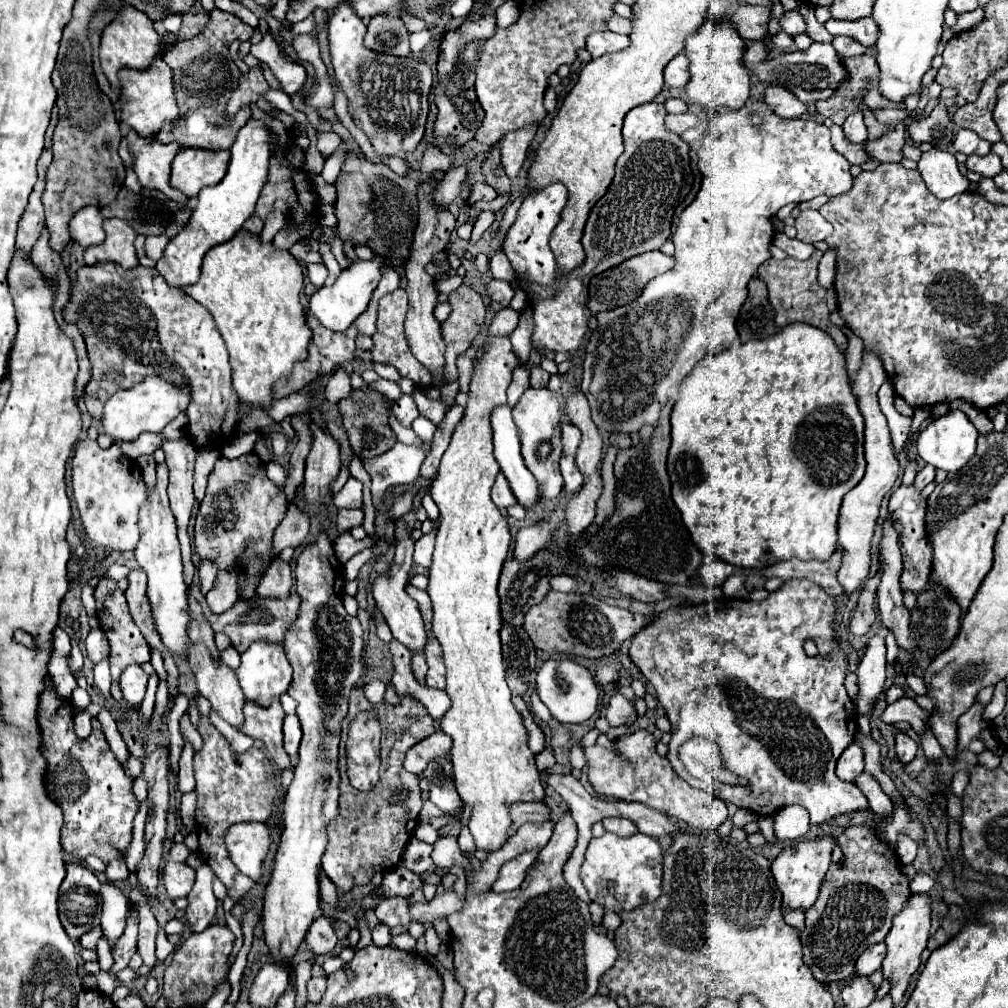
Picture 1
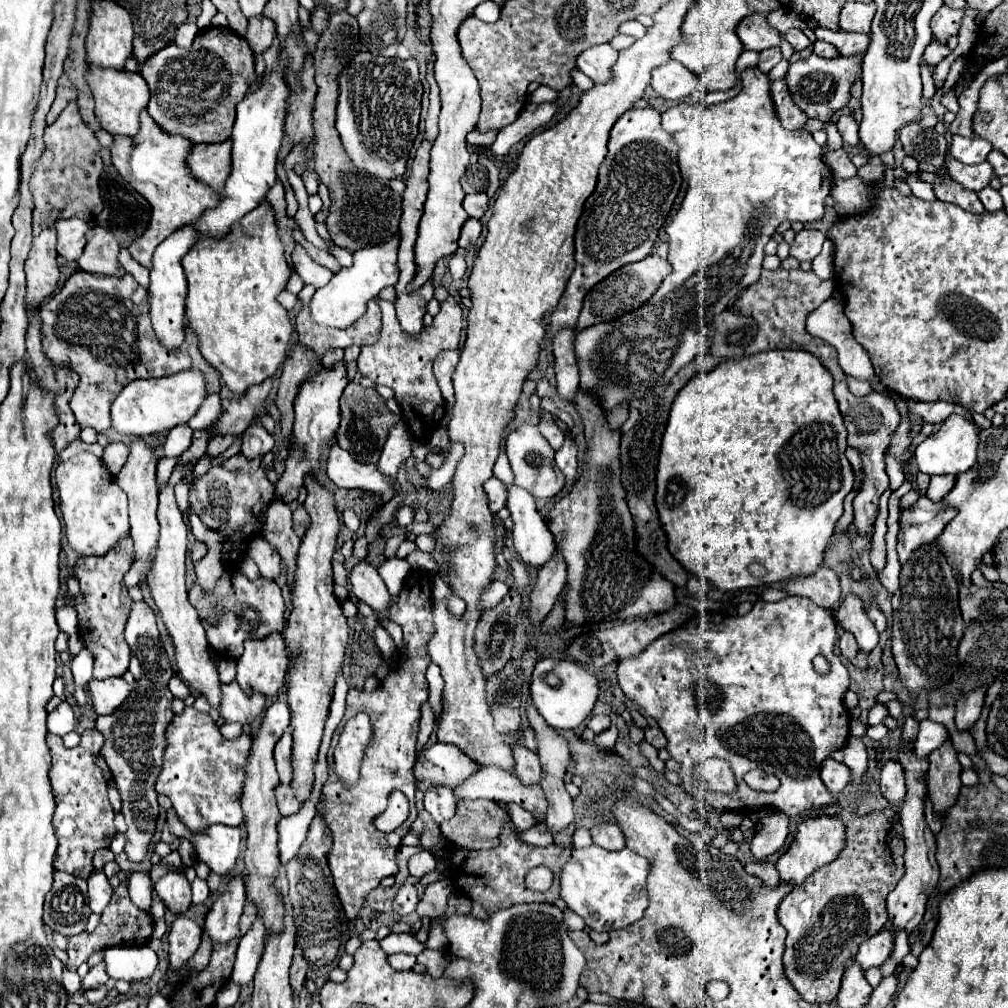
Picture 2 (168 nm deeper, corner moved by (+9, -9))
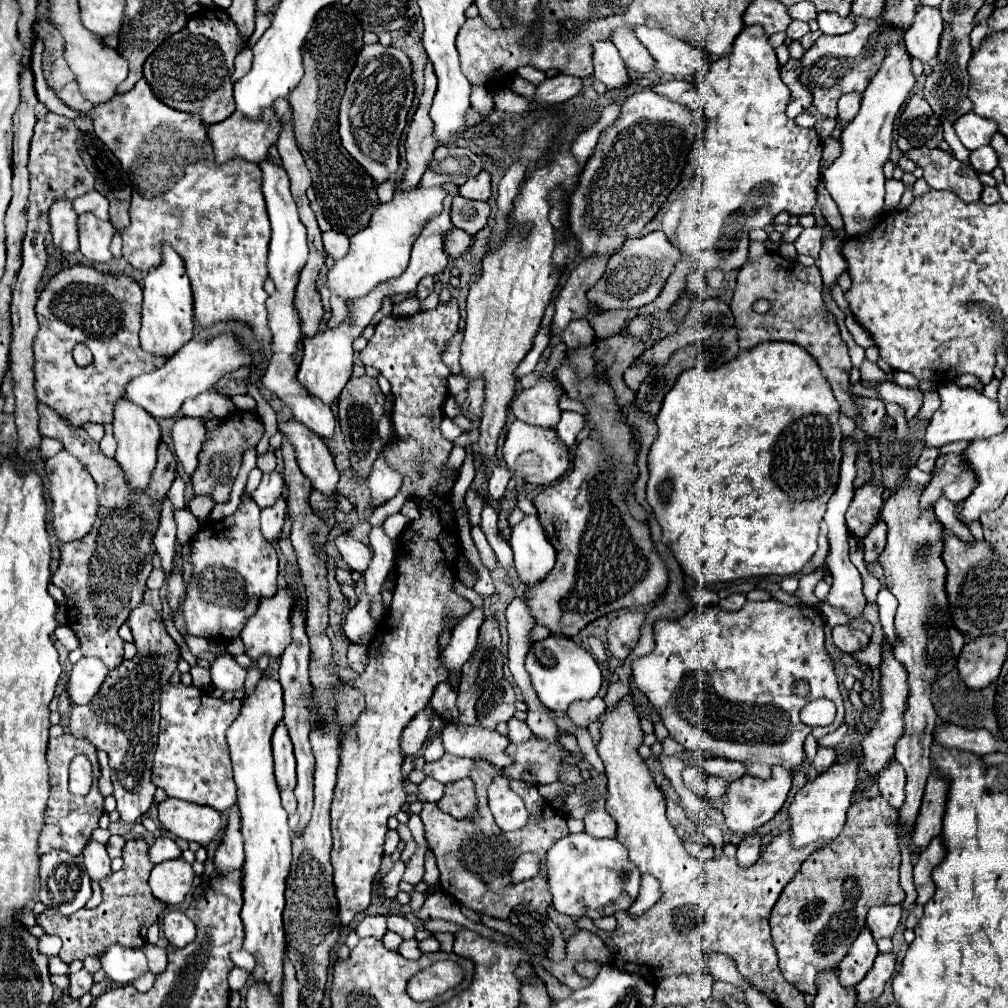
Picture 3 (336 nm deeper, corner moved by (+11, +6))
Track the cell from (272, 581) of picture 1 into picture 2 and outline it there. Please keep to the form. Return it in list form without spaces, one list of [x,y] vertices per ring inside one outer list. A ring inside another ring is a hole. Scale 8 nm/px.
[[[263,537],[259,539],[253,539],[247,547],[247,553],[255,559],[255,563],[259,565],[259,573],[263,579],[269,579],[273,581],[275,577],[279,577],[279,571],[281,571],[281,559],[279,559],[279,553],[267,543],[263,541]]]

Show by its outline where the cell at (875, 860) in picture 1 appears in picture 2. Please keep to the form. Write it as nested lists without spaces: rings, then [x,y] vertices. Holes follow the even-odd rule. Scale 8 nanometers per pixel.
[[[891,807],[851,821],[839,857],[819,867],[803,887],[795,887],[779,903],[777,919],[787,929],[785,975],[809,1003],[827,1003],[837,997],[841,977],[853,963],[859,945],[883,931],[887,923],[885,899],[903,877],[905,855],[905,845],[893,829],[895,821],[897,813]]]

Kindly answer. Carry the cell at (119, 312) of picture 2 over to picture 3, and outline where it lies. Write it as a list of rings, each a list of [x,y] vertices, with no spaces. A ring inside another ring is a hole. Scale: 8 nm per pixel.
[[[73,266],[73,268],[65,268],[61,270],[55,278],[51,278],[51,282],[47,284],[47,288],[41,292],[39,300],[37,300],[37,320],[39,320],[39,334],[35,338],[35,388],[37,388],[37,398],[39,402],[47,404],[49,408],[53,408],[57,414],[61,414],[65,420],[69,420],[73,426],[83,426],[87,422],[97,422],[97,424],[109,424],[113,420],[113,406],[115,402],[125,394],[125,384],[129,380],[133,380],[135,376],[139,374],[145,374],[145,372],[151,372],[151,370],[157,370],[159,366],[165,364],[163,358],[157,358],[157,356],[151,356],[147,352],[141,350],[141,344],[139,344],[139,328],[141,328],[141,288],[139,284],[129,278],[129,276],[109,276],[109,274],[101,274],[97,272],[95,268],[89,268],[89,266]],[[75,344],[85,344],[91,354],[93,354],[93,362],[89,366],[77,366],[75,360],[73,360],[73,348]]]

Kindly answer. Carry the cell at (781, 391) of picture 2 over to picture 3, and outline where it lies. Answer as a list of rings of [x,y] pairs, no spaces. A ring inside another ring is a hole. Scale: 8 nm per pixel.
[[[763,342],[753,350],[741,352],[729,364],[717,370],[691,368],[685,370],[669,394],[665,394],[665,402],[657,414],[659,434],[649,450],[649,480],[647,480],[647,502],[655,512],[655,518],[663,530],[661,540],[669,546],[673,556],[677,558],[683,573],[692,578],[699,587],[709,584],[751,578],[751,576],[793,576],[801,572],[801,568],[813,558],[817,550],[819,524],[825,514],[825,506],[831,494],[837,488],[839,480],[839,464],[841,464],[841,428],[837,422],[839,404],[831,392],[829,382],[823,378],[815,360],[797,344],[789,342]]]

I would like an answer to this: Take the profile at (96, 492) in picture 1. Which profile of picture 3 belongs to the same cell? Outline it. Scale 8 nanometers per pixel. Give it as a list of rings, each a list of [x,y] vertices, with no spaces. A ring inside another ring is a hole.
[[[61,450],[53,458],[45,462],[45,474],[49,480],[49,496],[51,496],[51,524],[59,542],[73,542],[83,538],[95,524],[97,518],[97,484],[83,468],[83,464],[71,456],[69,452]]]

